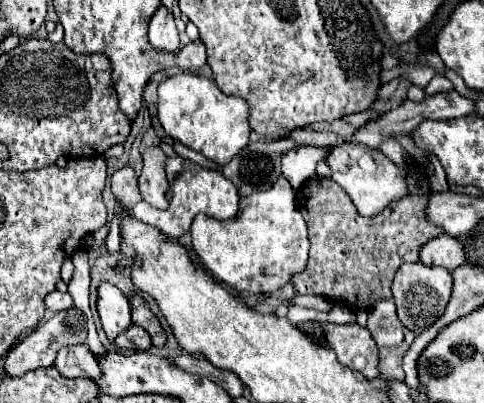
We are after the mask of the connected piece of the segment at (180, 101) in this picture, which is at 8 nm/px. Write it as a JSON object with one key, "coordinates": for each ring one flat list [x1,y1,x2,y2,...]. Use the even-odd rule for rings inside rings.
{"coordinates":[[179,72,159,82,157,116,163,130,191,150,203,152,205,158,225,166,249,142,249,108,247,100,223,94,213,80,193,72]]}

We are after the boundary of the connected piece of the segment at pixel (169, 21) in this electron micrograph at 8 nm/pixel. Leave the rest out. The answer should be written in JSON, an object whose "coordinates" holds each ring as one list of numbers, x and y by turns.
{"coordinates":[[163,4,151,16,151,22,149,22,149,42,157,50,167,50,167,52,173,52,173,50,179,48,179,34,177,34,175,18]]}

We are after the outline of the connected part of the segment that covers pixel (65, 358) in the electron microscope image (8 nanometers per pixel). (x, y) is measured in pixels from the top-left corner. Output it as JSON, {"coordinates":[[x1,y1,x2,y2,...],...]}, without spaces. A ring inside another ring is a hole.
{"coordinates":[[63,346,53,364,67,378,97,378,101,370,87,346]]}

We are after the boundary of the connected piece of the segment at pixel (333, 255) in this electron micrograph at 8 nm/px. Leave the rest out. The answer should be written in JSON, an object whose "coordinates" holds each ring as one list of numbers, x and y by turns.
{"coordinates":[[311,178,303,184,303,188,297,192,297,206,307,222,309,228,309,242,311,242,311,252,309,252,309,264,303,272,299,272,293,278,293,284,299,294,319,294,335,302,345,302,353,308,373,308,379,300,391,298,391,282,395,272,399,270,401,264,405,262,417,262,419,260,419,248,427,244,431,238,441,236,443,228,437,224,431,224,425,218,425,208,427,208,427,196,411,196,407,194,405,198,393,202,387,206,381,214,363,218,357,208,353,206,351,198,347,192,333,182,331,178]]}

